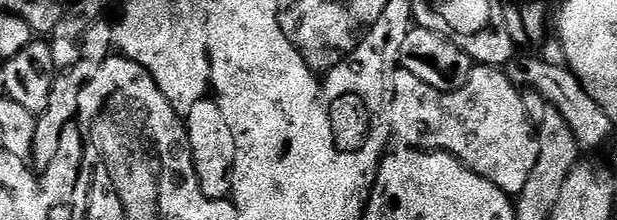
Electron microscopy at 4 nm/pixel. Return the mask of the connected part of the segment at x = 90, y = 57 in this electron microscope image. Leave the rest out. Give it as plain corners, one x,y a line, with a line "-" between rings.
91,25
83,33
83,58
70,69
65,69
57,75
51,90
50,102
46,112
39,115
36,128
36,137
33,139
34,155
32,158
33,167
43,172
50,166
59,147
62,131
68,123
75,121
81,113
79,106
80,96
86,88
87,83
96,78
100,66
108,60
112,54
114,44
110,41
110,32
104,26
94,28

